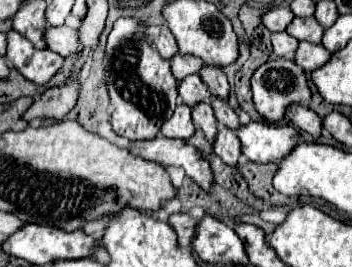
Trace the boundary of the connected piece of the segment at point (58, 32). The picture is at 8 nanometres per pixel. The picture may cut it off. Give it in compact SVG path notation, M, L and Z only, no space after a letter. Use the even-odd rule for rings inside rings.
M66 24L62 26L46 26L44 32L44 42L48 44L50 50L58 52L60 56L70 56L78 52L78 36L72 28L68 28Z

